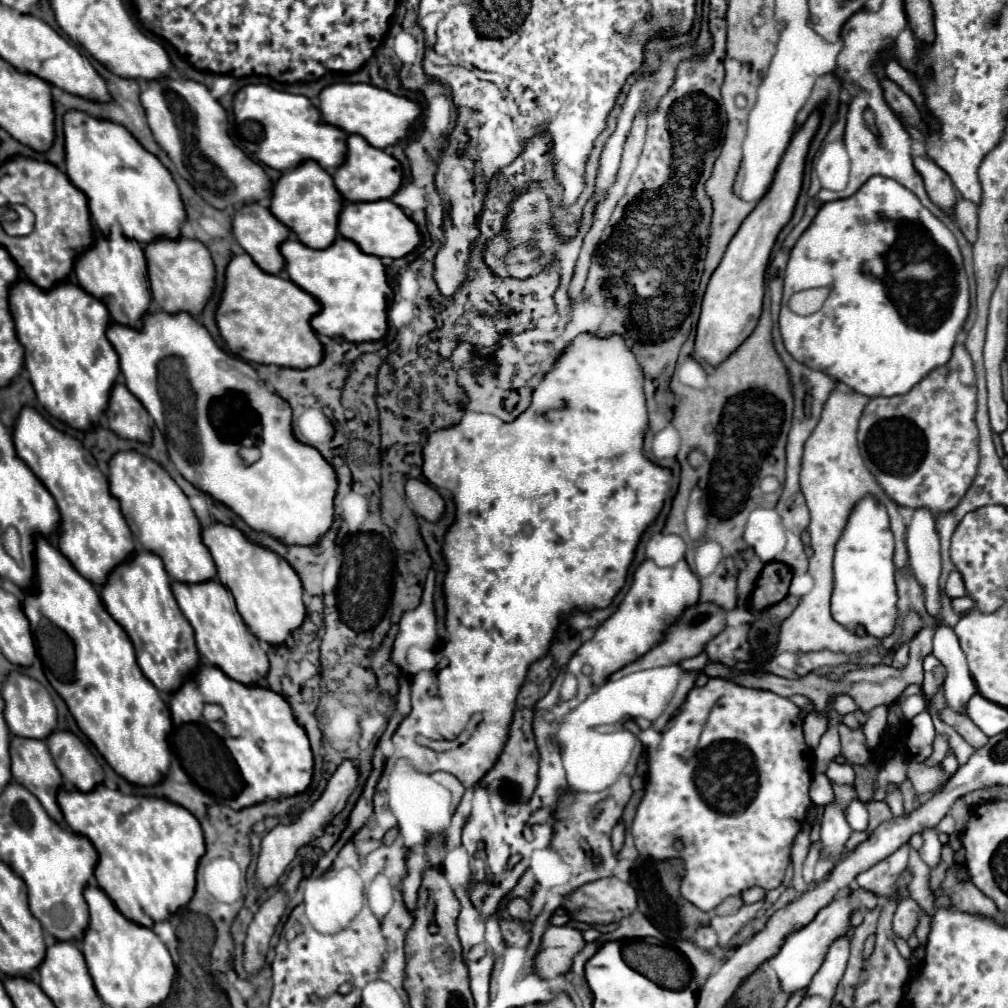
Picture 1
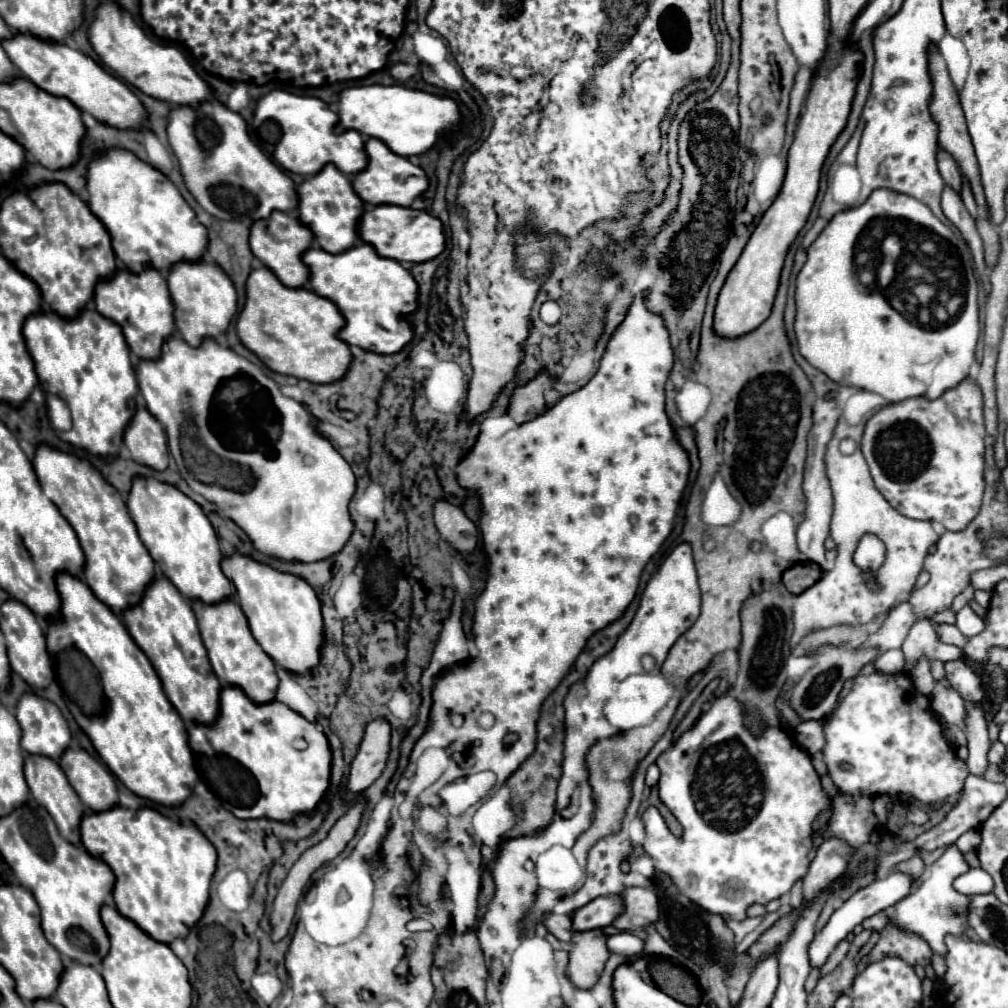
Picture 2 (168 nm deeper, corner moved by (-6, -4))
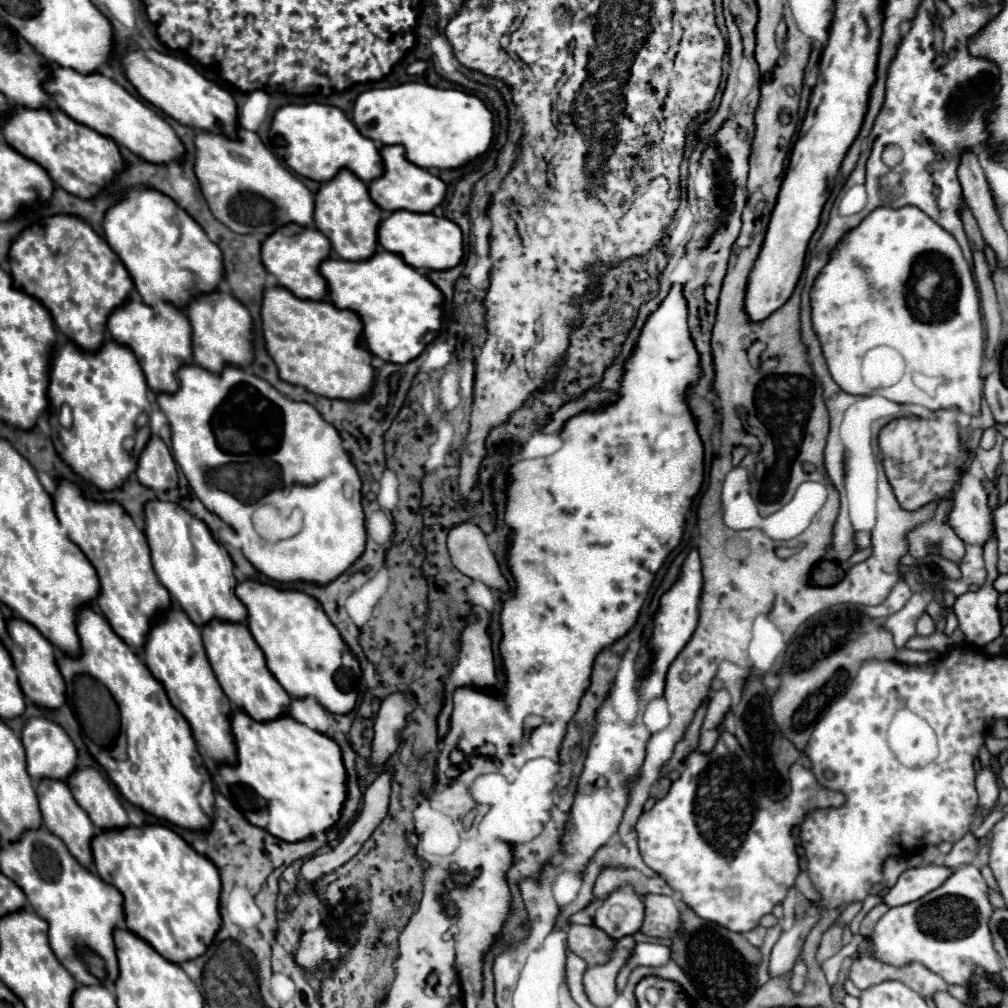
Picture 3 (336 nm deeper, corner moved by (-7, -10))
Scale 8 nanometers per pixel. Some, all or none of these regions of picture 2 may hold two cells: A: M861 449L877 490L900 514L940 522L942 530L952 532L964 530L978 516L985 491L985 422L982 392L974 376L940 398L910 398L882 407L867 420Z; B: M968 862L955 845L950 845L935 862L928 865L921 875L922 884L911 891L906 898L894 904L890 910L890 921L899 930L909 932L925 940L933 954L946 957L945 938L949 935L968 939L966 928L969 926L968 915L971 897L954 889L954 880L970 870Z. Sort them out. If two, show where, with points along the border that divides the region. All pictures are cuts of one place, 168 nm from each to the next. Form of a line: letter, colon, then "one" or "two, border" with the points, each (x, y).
A: one
B: one

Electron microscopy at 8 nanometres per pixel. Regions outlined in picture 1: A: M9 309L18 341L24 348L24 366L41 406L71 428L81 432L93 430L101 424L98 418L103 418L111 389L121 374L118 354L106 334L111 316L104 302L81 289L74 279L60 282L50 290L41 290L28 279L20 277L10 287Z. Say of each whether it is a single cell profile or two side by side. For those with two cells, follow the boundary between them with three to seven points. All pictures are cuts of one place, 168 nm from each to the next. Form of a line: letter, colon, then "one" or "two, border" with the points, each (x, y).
A: one

